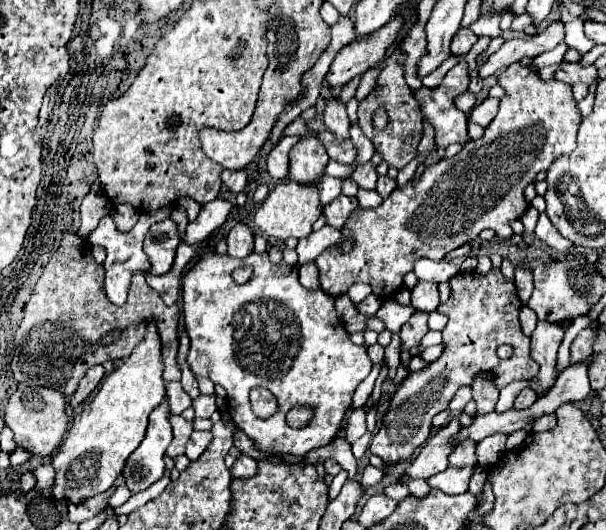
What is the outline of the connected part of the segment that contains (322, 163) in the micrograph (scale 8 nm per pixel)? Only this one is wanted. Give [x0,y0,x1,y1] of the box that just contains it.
[290,133,330,183]

